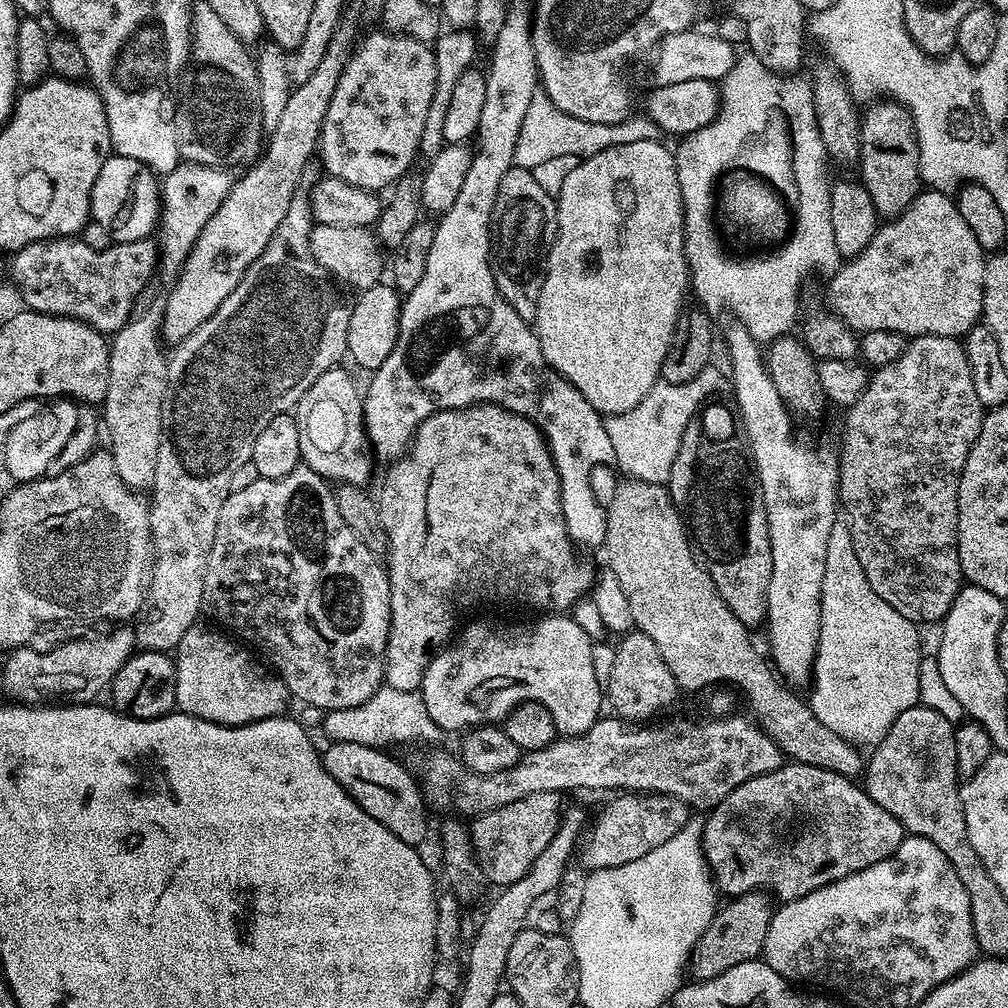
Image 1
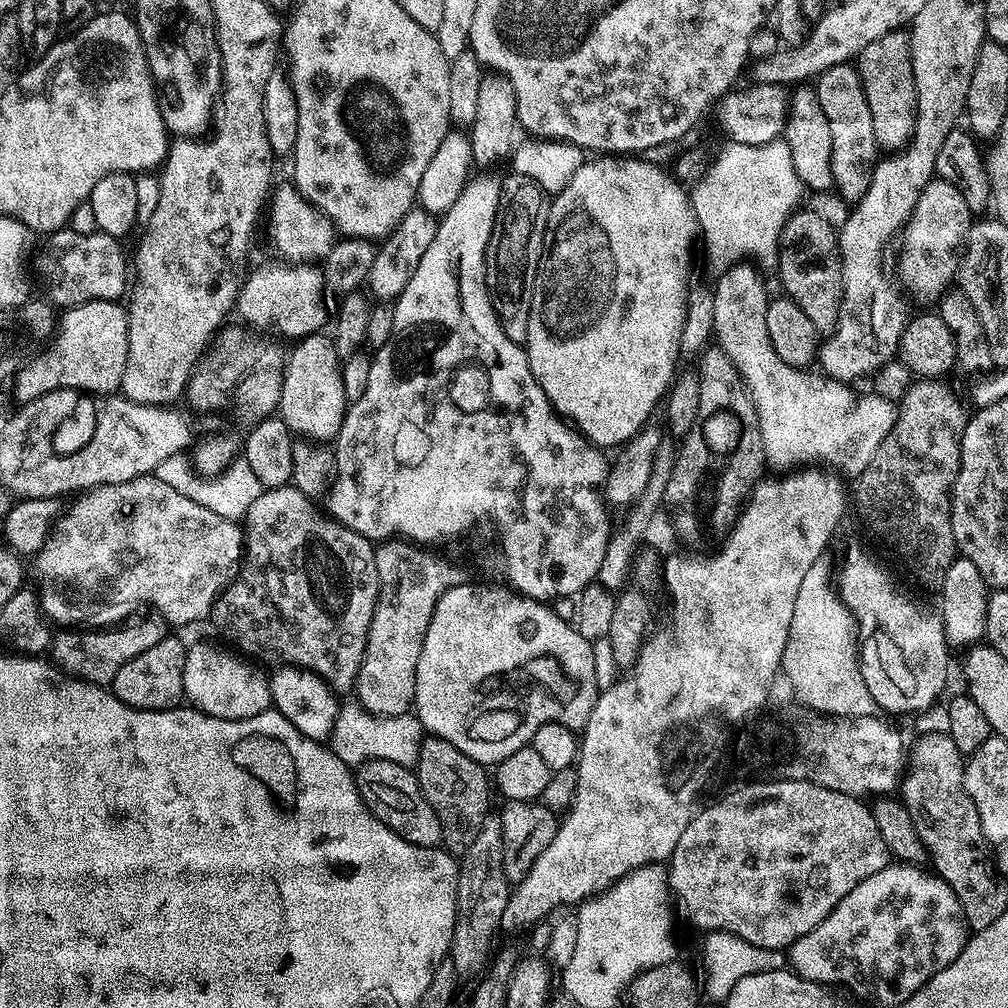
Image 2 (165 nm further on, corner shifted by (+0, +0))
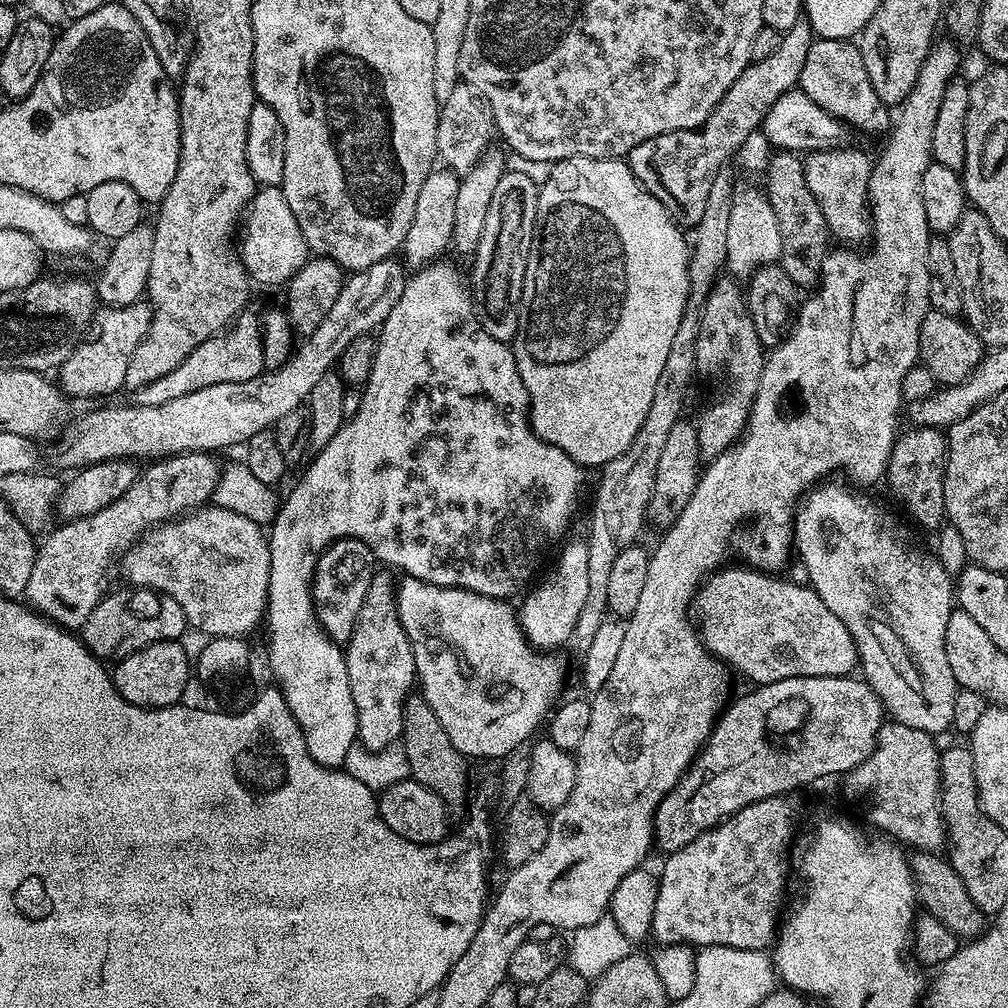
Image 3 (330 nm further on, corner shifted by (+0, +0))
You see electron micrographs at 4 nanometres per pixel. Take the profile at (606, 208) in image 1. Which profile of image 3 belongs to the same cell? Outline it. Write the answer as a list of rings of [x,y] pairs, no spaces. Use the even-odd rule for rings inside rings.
[[[575,156],[555,161],[550,176],[544,184],[539,185],[538,191],[540,197],[536,211],[536,236],[532,240],[532,249],[528,255],[520,303],[520,321],[511,350],[516,359],[518,374],[526,386],[528,419],[532,421],[536,437],[545,440],[547,444],[558,446],[558,450],[570,454],[574,462],[596,470],[627,450],[634,442],[634,436],[642,426],[646,412],[650,410],[654,386],[661,377],[662,366],[669,357],[674,334],[677,333],[678,324],[688,304],[687,266],[690,244],[686,236],[684,240],[683,234],[680,233],[683,232],[681,225],[673,220],[672,215],[662,206],[662,202],[658,202],[658,198],[646,191],[638,182],[638,178],[634,178],[630,166],[623,159],[599,160]]]

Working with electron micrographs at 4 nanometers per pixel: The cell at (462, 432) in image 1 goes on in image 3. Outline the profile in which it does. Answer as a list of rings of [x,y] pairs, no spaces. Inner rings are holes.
[[[383,574],[373,579],[370,590],[366,594],[366,602],[362,602],[362,610],[356,619],[356,629],[346,641],[344,661],[346,674],[350,678],[350,694],[354,694],[354,710],[356,711],[356,734],[358,742],[366,750],[380,752],[383,748],[393,747],[404,734],[404,704],[413,691],[416,679],[416,663],[414,650],[410,646],[410,638],[400,621],[396,605],[397,589]]]

